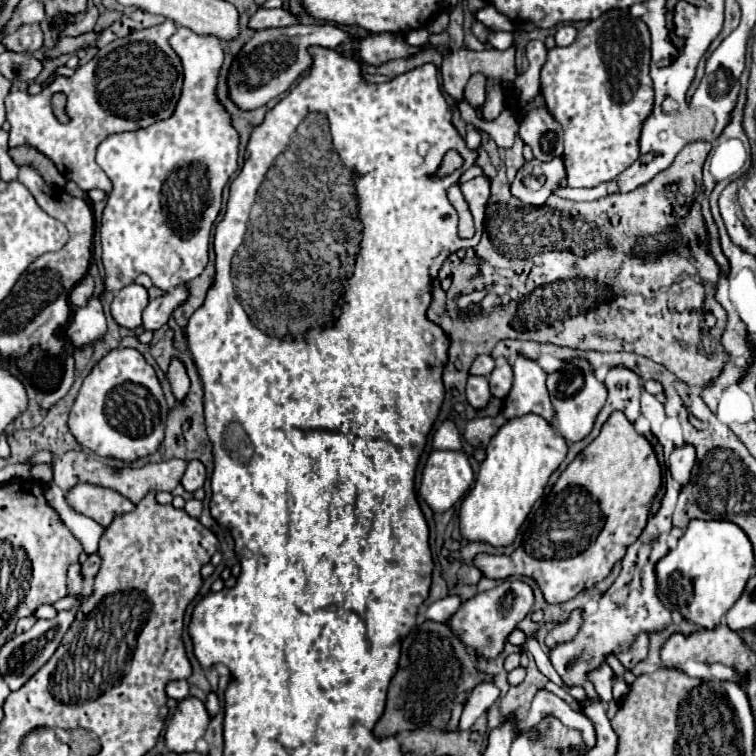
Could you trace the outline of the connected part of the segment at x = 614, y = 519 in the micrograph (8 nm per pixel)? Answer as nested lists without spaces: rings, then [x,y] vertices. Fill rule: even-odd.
[[[611,414],[603,424],[599,436],[583,448],[581,454],[561,472],[559,480],[555,482],[551,494],[545,498],[543,506],[539,508],[539,520],[533,528],[533,534],[525,540],[525,550],[515,550],[511,556],[503,554],[477,554],[473,558],[473,566],[481,570],[485,578],[505,580],[509,576],[527,576],[537,582],[545,600],[549,604],[561,604],[575,598],[579,592],[593,588],[593,584],[607,578],[613,566],[623,558],[627,546],[631,546],[643,528],[647,526],[647,518],[651,514],[651,504],[661,490],[663,476],[657,454],[647,438],[639,436],[627,418],[619,414]]]

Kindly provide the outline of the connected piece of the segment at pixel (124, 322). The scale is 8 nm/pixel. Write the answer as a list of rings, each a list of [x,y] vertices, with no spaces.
[[[129,284],[113,298],[111,316],[119,326],[135,330],[141,326],[141,314],[147,302],[147,290],[139,284]]]

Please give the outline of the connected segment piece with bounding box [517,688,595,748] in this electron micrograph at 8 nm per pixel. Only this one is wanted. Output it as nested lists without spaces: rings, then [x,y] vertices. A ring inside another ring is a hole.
[[[541,688],[541,690],[535,694],[529,714],[525,716],[523,722],[517,724],[519,732],[525,730],[525,728],[529,728],[529,726],[533,726],[535,722],[539,722],[539,720],[541,720],[543,716],[547,716],[547,714],[557,716],[567,728],[577,728],[577,730],[581,730],[587,748],[595,744],[595,730],[593,730],[591,720],[585,718],[583,714],[575,712],[565,700],[561,700],[559,696],[555,696],[553,692],[549,692],[549,690],[545,690],[545,688]]]

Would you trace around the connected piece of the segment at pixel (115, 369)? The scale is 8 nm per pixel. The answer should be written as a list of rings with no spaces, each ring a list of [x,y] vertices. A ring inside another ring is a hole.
[[[133,348],[111,350],[83,380],[69,414],[69,430],[77,442],[99,456],[133,462],[157,450],[163,440],[167,402],[157,374]]]

